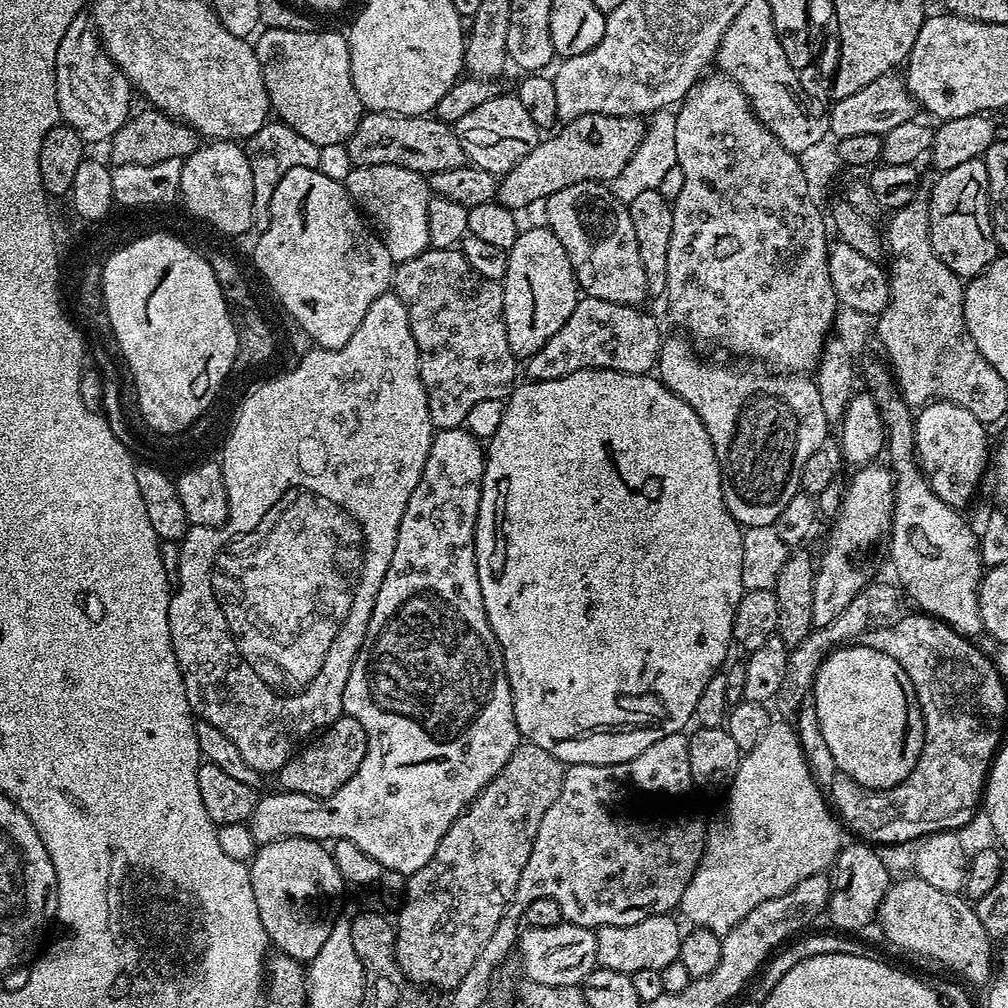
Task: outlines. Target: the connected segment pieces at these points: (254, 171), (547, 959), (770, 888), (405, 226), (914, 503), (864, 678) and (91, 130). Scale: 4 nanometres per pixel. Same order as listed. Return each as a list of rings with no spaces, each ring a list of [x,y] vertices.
[[[269,122],[263,124],[253,136],[248,137],[246,151],[250,162],[250,175],[254,177],[254,206],[250,210],[251,231],[259,234],[266,230],[268,207],[274,198],[274,190],[278,186],[278,182],[282,182],[286,170],[320,168],[322,150],[314,142],[302,138],[302,134],[298,134],[298,130],[290,130],[290,126],[279,122]]]
[[[561,922],[549,928],[525,927],[519,933],[518,952],[520,964],[524,967],[523,975],[534,982],[542,982],[546,986],[583,985],[584,980],[597,967],[596,936],[593,929],[583,928],[577,924]]]
[[[774,722],[766,734],[762,734],[758,746],[743,753],[728,790],[724,817],[713,824],[711,821],[704,841],[704,856],[678,905],[679,911],[684,911],[685,918],[692,923],[689,925],[717,934],[729,932],[746,918],[746,914],[750,914],[750,910],[754,910],[754,906],[778,898],[798,886],[798,882],[823,873],[824,867],[827,864],[829,867],[840,855],[842,847],[841,825],[826,803],[821,785],[816,783],[808,769],[808,759],[791,723]]]
[[[396,166],[351,167],[344,185],[353,203],[381,234],[383,245],[393,263],[408,261],[429,247],[427,179],[416,171]]]
[[[883,363],[872,364],[868,368],[868,380],[873,384],[874,399],[880,408],[880,417],[886,433],[886,456],[892,459],[890,471],[896,482],[896,501],[892,511],[892,564],[896,567],[896,576],[903,591],[929,616],[943,620],[962,636],[976,638],[981,635],[980,611],[978,610],[978,594],[980,593],[980,577],[982,575],[982,557],[978,547],[978,536],[963,520],[957,509],[951,508],[938,494],[932,492],[928,485],[928,477],[924,475],[916,459],[916,425],[914,412],[908,403],[900,399],[900,393],[894,384],[894,377]]]
[[[859,642],[829,651],[816,672],[810,700],[816,705],[822,738],[826,738],[826,746],[830,746],[830,754],[834,754],[834,762],[843,775],[856,780],[863,788],[892,790],[915,770],[924,745],[920,703],[906,670],[890,654],[882,654]]]
[[[87,15],[76,16],[74,22],[66,26],[62,42],[58,42],[56,93],[61,121],[70,125],[88,146],[100,143],[103,145],[111,141],[112,135],[128,121],[133,111],[134,89],[128,83],[126,74],[122,74],[119,66],[105,52],[104,45],[100,43],[99,35]]]

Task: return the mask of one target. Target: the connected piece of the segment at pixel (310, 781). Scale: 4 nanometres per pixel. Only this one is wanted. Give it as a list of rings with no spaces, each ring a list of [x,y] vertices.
[[[342,714],[280,768],[276,774],[279,782],[277,785],[286,792],[325,799],[332,796],[357,772],[367,749],[368,739],[362,724],[353,716]]]

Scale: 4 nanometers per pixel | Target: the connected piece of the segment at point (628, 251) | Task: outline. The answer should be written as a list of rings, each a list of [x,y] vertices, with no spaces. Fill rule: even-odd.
[[[599,180],[574,182],[549,196],[543,208],[548,215],[547,228],[558,238],[558,242],[562,242],[562,250],[566,250],[566,258],[570,258],[570,266],[576,274],[577,285],[587,295],[615,304],[643,305],[648,283],[644,274],[644,263],[640,257],[632,213],[629,205],[619,200],[607,183]]]

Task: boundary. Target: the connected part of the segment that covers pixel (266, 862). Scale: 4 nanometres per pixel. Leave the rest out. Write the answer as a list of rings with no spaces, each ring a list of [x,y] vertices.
[[[301,836],[275,840],[257,847],[248,870],[250,886],[254,886],[254,902],[258,902],[258,918],[262,918],[262,926],[266,930],[269,941],[283,955],[291,960],[307,962],[322,950],[322,942],[326,942],[326,934],[330,934],[332,921],[338,915],[336,903],[340,900],[342,881],[338,874],[338,866],[334,866],[331,851],[321,841],[304,840]]]

